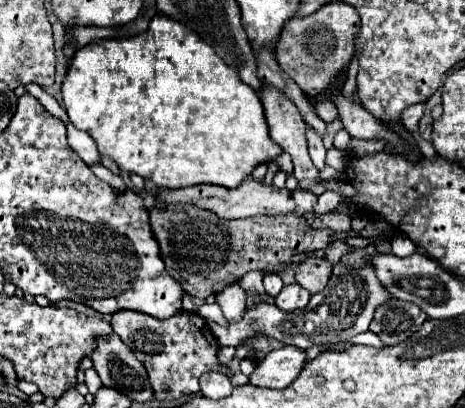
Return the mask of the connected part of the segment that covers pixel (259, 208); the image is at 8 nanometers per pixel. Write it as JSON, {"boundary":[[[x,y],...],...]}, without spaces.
{"boundary":[[[245,179],[239,187],[227,189],[221,185],[193,185],[185,189],[159,189],[157,197],[163,203],[179,203],[179,201],[189,201],[195,203],[197,207],[207,207],[207,211],[215,211],[223,219],[239,219],[239,217],[259,217],[259,215],[295,215],[295,217],[305,217],[305,215],[317,215],[315,205],[317,205],[317,195],[311,191],[295,189],[293,193],[289,189],[277,189],[275,185],[265,185],[263,181],[255,179]]]}

